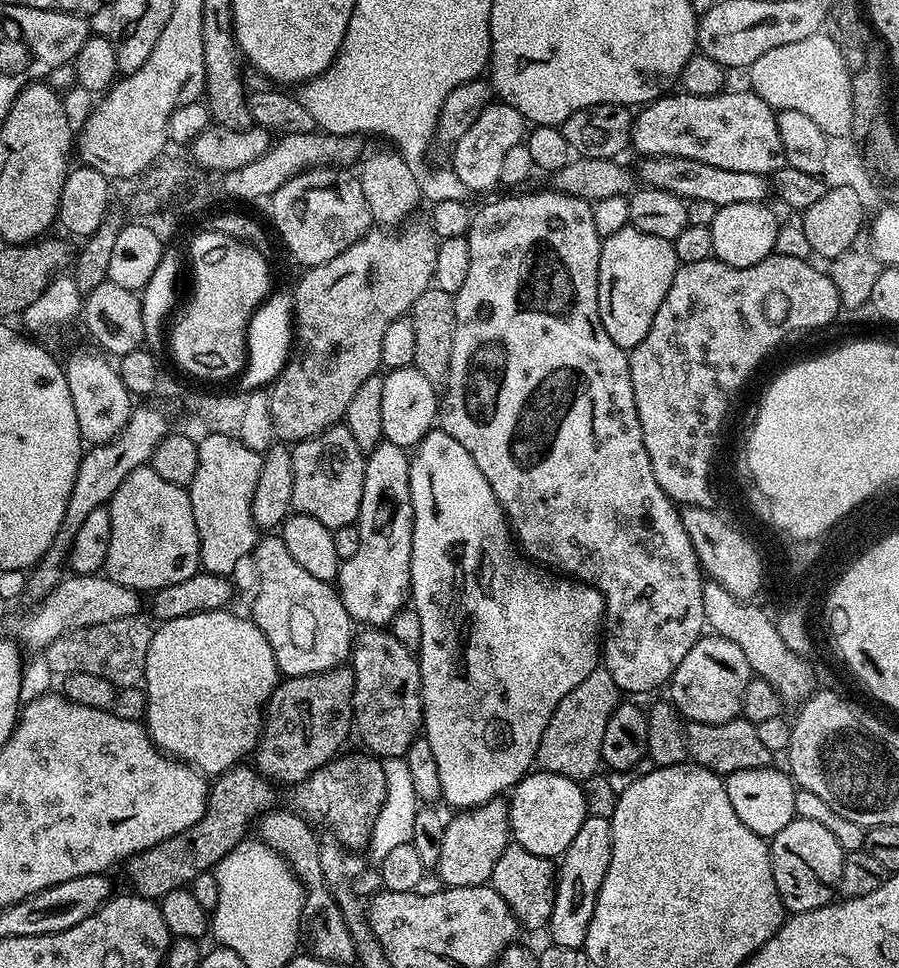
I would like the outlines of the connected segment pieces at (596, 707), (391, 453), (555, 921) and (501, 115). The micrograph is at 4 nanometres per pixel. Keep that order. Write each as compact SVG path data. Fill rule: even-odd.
M597 666L593 672L586 674L586 678L582 678L582 682L578 682L578 686L574 686L562 702L558 702L542 734L542 742L538 742L535 763L543 771L569 776L577 782L597 775L602 764L602 734L606 734L606 722L621 700L621 691L605 668Z
M381 440L378 446L367 453L364 462L364 481L362 482L362 506L360 518L355 523L360 537L358 551L354 558L343 561L340 573L336 575L335 587L340 593L342 606L346 606L346 614L350 614L353 622L367 626L372 630L380 630L391 625L393 618L409 603L412 590L412 531L414 530L414 514L410 498L410 456L403 448Z
M588 816L582 822L578 834L574 834L574 842L570 842L570 846L558 860L554 910L550 914L546 929L547 935L552 935L552 944L583 949L598 890L602 890L602 882L606 878L611 857L612 821Z
M503 102L489 103L478 114L474 126L458 138L454 147L451 149L452 161L450 167L452 172L458 178L462 178L462 186L468 188L469 193L488 192L492 187L500 184L498 174L502 167L502 161L508 151L513 146L518 146L526 136L526 121L514 106Z

